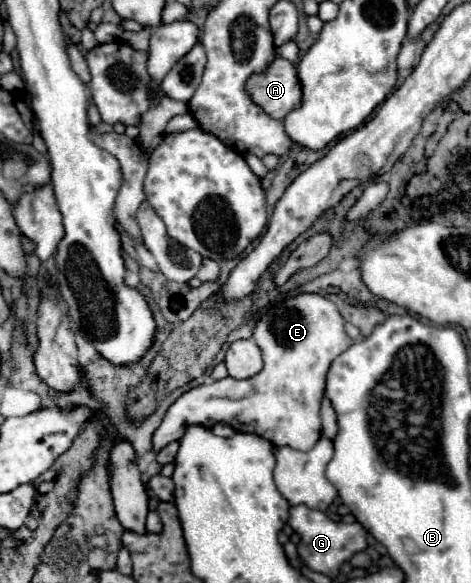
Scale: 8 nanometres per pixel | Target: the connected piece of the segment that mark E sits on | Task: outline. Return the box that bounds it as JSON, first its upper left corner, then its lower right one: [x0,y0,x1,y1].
[153,293,355,453]

